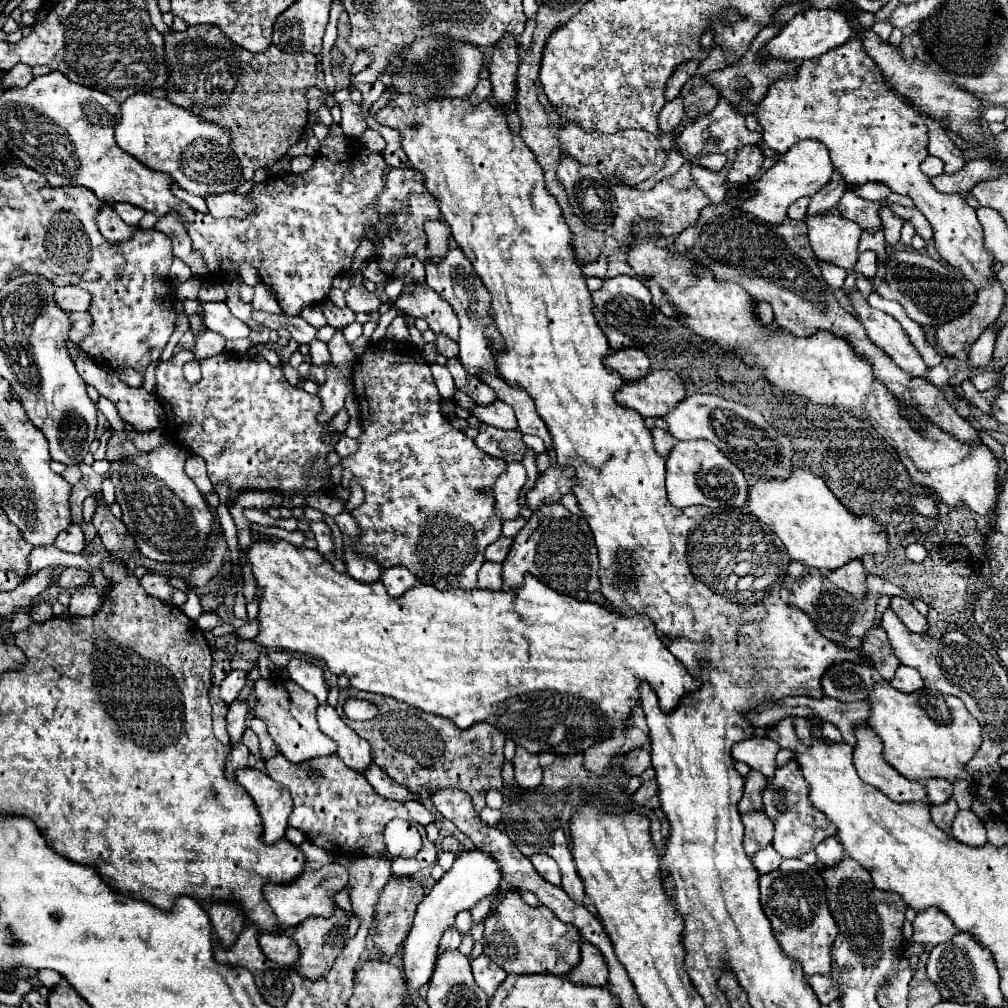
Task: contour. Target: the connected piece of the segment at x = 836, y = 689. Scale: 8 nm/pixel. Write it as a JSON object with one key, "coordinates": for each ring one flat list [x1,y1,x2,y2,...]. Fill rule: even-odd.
{"coordinates":[[841,663,827,669,823,675,823,691,827,697,839,699,843,703,861,701,869,695,869,687,873,687,871,669,861,663]]}

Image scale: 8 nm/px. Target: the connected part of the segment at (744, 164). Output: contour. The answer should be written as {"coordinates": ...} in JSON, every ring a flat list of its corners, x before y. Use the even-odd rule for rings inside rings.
{"coordinates":[[745,145,743,149,737,151,737,157,727,173,727,179,731,183,749,183,749,181,755,181,759,171,761,171,761,165,763,165,763,153,757,145]]}

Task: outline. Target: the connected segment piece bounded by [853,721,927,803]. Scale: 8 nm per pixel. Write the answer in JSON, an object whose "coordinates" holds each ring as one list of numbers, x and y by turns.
{"coordinates":[[865,721,855,725,855,737,857,743,853,747,853,765,865,783,877,787,897,803,927,801,925,787,919,781,909,781,897,775,897,771,881,759,881,739,865,727]]}

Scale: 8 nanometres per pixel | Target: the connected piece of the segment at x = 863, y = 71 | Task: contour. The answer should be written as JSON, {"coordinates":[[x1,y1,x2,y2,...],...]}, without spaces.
{"coordinates":[[851,37,845,45,827,51,817,59,807,59,799,67,799,75,793,81,777,81,769,87,765,99,755,105,753,109,757,121,763,127,763,141,777,153,787,153,795,143,801,139,817,139,825,143,831,153,831,161,835,169,843,175,849,185,863,185,869,181,885,183,893,193,907,195,915,201,915,207,927,217,935,233,935,249,943,257,945,263,959,269,965,279,969,279,977,289,987,287,991,281,997,279,993,273,993,255,983,245,983,227,977,221,975,209,965,203,961,195,945,195,935,191,929,183,929,177,919,169,921,161,929,155,927,153,927,125,923,117,895,91,891,91,875,61,863,51,863,45,857,37]]}

